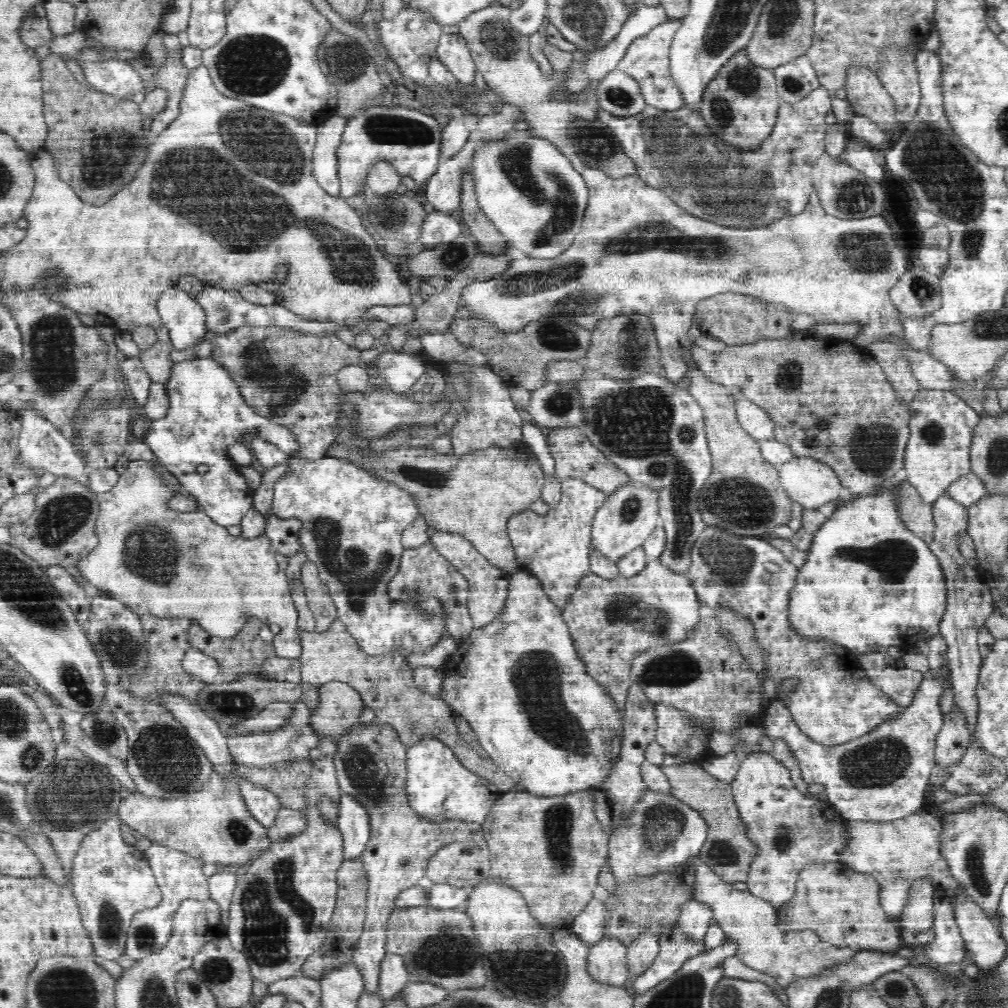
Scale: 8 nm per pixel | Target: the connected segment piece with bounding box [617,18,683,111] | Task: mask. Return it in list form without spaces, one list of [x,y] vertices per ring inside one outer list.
[[[668,18],[666,22],[656,26],[648,34],[631,40],[626,54],[617,65],[620,71],[624,71],[632,80],[636,81],[645,103],[662,111],[677,111],[683,107],[682,97],[674,86],[668,69],[669,46],[680,25],[681,19]]]

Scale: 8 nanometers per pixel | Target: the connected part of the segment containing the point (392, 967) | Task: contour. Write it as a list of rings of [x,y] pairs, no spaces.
[[[390,952],[385,953],[380,972],[378,996],[383,1000],[392,998],[410,979],[404,968],[402,957]]]

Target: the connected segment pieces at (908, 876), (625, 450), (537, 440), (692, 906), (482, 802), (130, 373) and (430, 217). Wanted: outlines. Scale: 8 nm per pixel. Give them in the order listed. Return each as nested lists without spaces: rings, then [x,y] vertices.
[[[918,812],[904,816],[890,822],[875,822],[874,820],[845,820],[843,823],[843,841],[841,849],[837,854],[837,860],[843,862],[848,868],[855,872],[869,875],[878,885],[878,904],[882,912],[889,918],[896,918],[901,911],[905,901],[905,890],[908,882],[916,876],[931,874],[935,881],[935,889],[951,896],[951,892],[960,886],[950,873],[948,861],[942,853],[942,842],[944,842],[944,829],[941,820],[928,812]]]
[[[644,371],[627,379],[608,378],[590,380],[580,384],[585,400],[586,424],[580,426],[580,432],[588,437],[592,444],[602,451],[616,468],[624,471],[634,481],[652,485],[660,493],[659,516],[663,519],[667,546],[662,556],[662,563],[678,572],[686,573],[690,549],[698,540],[698,535],[706,528],[706,521],[698,507],[700,492],[713,472],[714,459],[710,452],[706,419],[701,405],[690,393],[690,389],[678,386],[666,373]]]
[[[533,421],[524,422],[522,430],[522,439],[530,445],[532,452],[538,457],[545,479],[551,480],[551,482],[559,482],[556,476],[554,455],[548,446],[548,439],[547,436],[544,436],[542,426]]]
[[[692,896],[689,901],[686,901],[677,920],[680,928],[686,931],[686,935],[694,939],[702,939],[710,925],[715,922],[714,909],[710,903]]]
[[[426,736],[420,742],[410,746],[408,758],[408,798],[421,816],[428,816],[433,822],[448,820],[448,818],[462,818],[469,822],[482,824],[497,799],[502,795],[502,792],[495,785],[491,785],[490,780],[470,771],[461,761],[461,758],[450,748],[450,745],[446,745],[438,737]]]
[[[126,357],[124,361],[119,362],[119,368],[128,384],[134,407],[140,410],[146,407],[150,399],[150,388],[154,382],[141,364],[140,358]]]
[[[426,209],[418,230],[417,241],[426,248],[449,241],[461,234],[457,215]]]

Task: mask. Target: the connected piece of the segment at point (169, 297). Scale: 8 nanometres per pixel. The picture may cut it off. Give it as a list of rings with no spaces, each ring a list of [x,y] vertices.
[[[177,284],[163,290],[159,295],[157,311],[176,349],[202,342],[202,336],[206,334],[204,311],[186,290]]]

